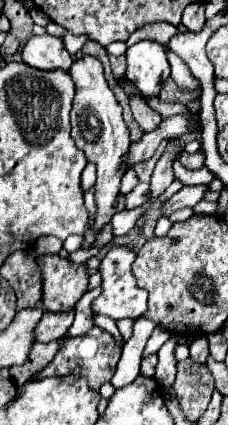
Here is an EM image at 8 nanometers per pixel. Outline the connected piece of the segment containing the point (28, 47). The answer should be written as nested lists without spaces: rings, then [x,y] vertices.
[[[50,34],[32,36],[22,46],[22,60],[38,70],[56,70],[56,68],[68,70],[72,66],[72,56],[68,54],[62,38]]]

